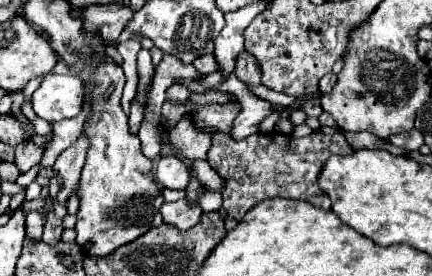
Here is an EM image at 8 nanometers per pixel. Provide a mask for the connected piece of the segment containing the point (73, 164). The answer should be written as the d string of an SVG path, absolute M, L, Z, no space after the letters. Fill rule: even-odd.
M78 138L78 142L72 144L68 150L64 150L58 156L56 164L52 166L54 168L54 174L58 174L62 178L62 188L58 192L58 202L62 206L68 204L70 196L78 188L78 176L80 176L80 170L82 170L84 160L86 160L86 140Z

